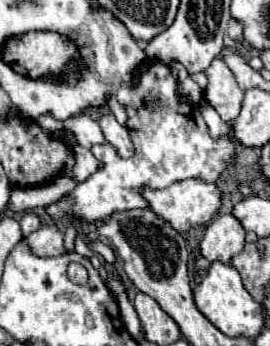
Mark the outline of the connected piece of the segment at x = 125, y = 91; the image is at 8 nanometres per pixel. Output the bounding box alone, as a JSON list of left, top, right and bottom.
[44,61,234,221]

